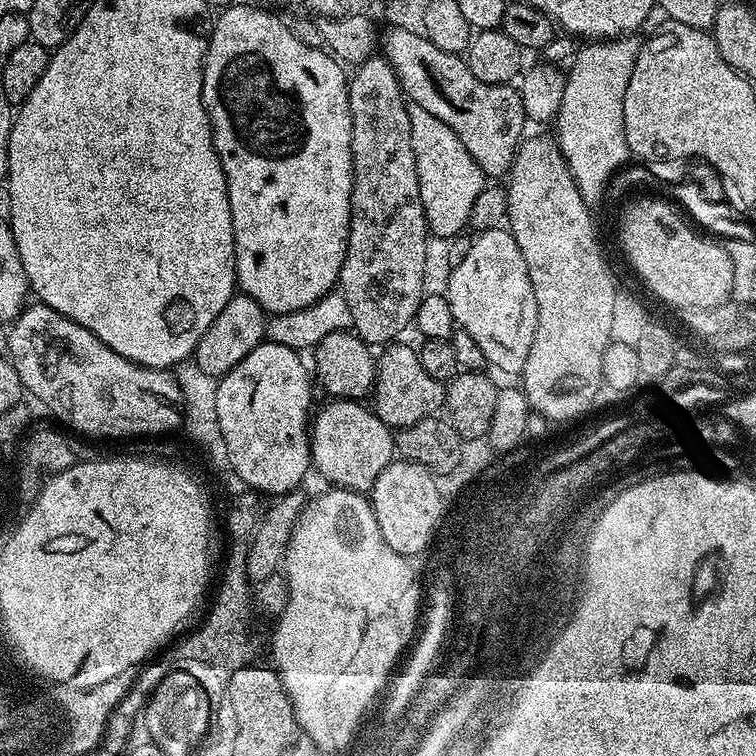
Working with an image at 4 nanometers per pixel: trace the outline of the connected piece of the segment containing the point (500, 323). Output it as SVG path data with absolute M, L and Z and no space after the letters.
M501 226L479 233L473 239L466 258L458 266L451 268L447 274L448 305L459 331L470 334L470 338L478 342L485 361L489 365L493 364L498 371L523 373L526 354L530 354L530 342L534 342L534 330L538 326L538 302L534 298L534 286L526 270L526 258L522 258L522 250L518 250L518 242L511 231Z

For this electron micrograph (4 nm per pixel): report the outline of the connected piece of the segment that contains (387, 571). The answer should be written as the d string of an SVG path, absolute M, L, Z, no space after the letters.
M335 486L327 489L321 496L307 501L302 513L296 519L292 533L289 536L288 546L284 551L282 561L282 575L288 581L288 601L284 611L275 621L276 629L272 632L272 660L274 670L280 675L282 686L292 703L294 714L302 726L304 733L310 737L313 745L324 752L347 753L361 731L361 725L369 715L368 707L377 703L378 697L389 687L390 677L394 669L401 663L406 649L413 643L418 632L418 621L422 616L422 603L420 600L420 583L418 572L407 557L390 550L386 546L386 538L382 538L382 530L378 526L378 518L374 518L371 499L367 495L351 492L348 488Z

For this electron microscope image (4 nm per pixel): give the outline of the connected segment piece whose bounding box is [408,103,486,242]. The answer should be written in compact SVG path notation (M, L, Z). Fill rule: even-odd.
M409 103L408 113L424 217L429 233L435 239L437 236L440 242L447 242L469 227L468 215L474 206L474 198L478 198L478 194L486 187L486 177L478 162L474 162L470 156L470 150L462 146L458 134L454 134L446 122L434 118L434 114L414 103Z

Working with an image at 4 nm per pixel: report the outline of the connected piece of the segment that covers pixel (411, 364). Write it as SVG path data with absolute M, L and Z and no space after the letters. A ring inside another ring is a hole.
M392 342L379 353L376 366L376 386L370 393L376 416L393 430L414 426L414 422L429 419L443 405L445 385L430 378L422 370L419 351L404 342Z

